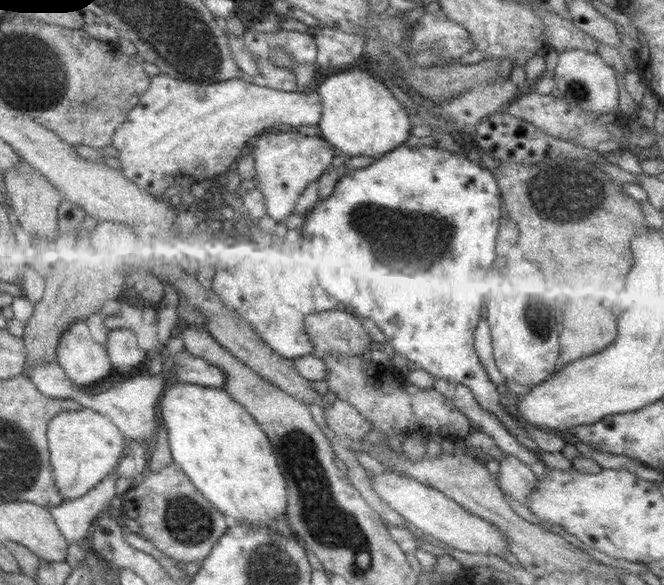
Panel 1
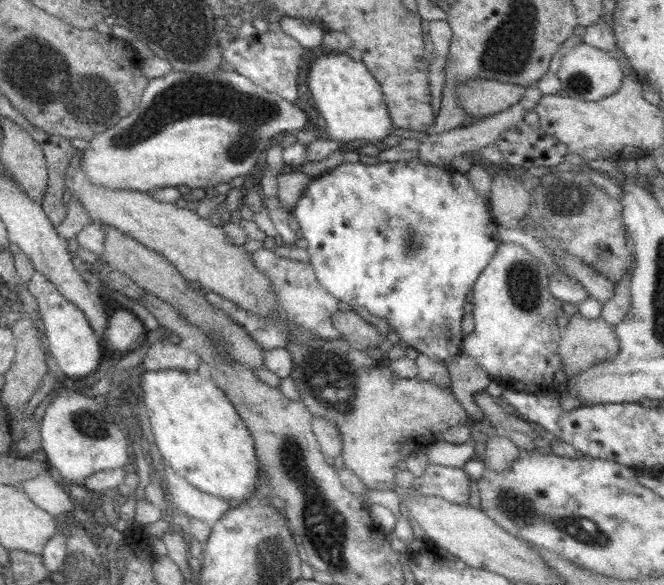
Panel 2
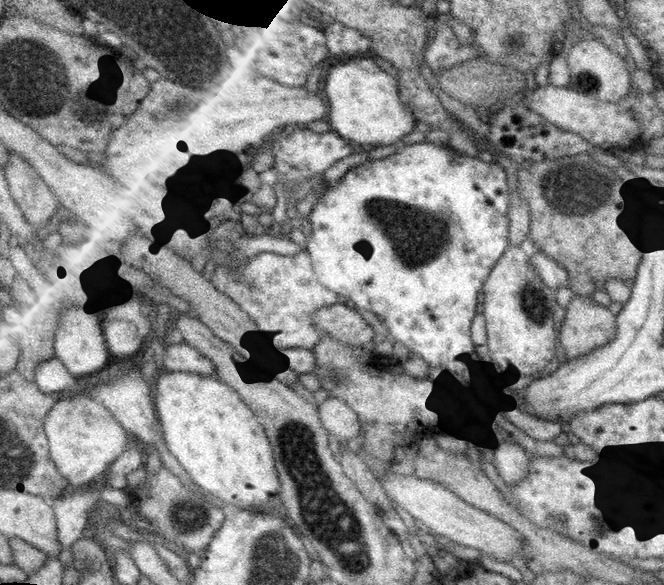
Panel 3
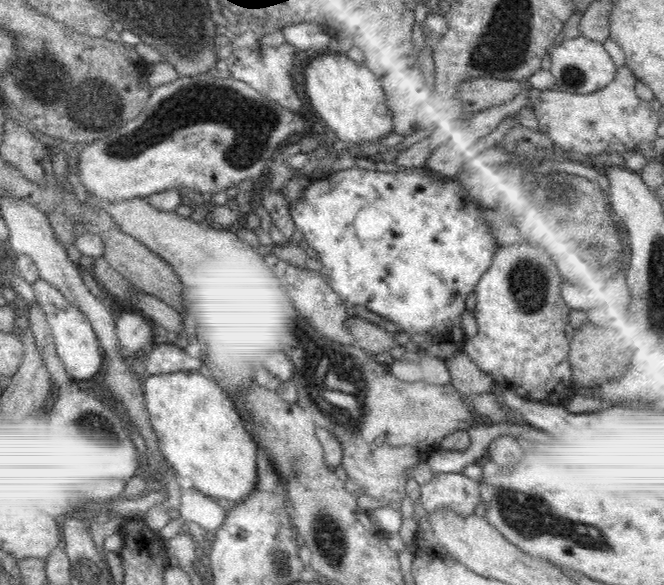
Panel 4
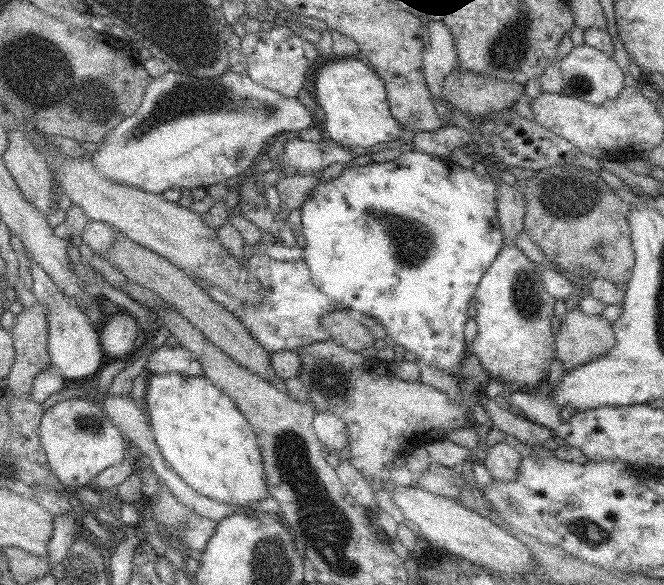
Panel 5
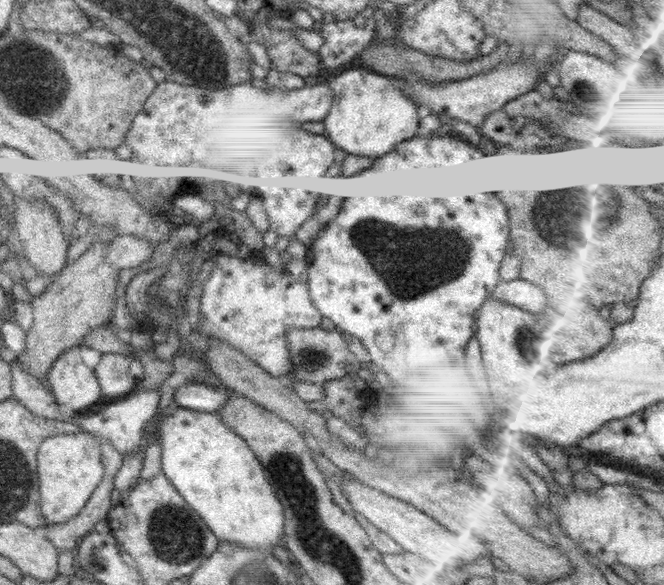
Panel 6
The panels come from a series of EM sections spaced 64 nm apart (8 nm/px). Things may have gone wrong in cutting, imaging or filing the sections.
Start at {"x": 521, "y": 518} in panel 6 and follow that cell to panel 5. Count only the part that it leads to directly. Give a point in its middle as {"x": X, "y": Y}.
{"x": 502, "y": 460}

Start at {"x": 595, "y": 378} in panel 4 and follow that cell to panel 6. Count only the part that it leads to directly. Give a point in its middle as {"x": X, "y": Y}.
{"x": 577, "y": 330}

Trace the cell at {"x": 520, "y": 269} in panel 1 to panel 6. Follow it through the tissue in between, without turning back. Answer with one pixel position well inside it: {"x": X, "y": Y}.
{"x": 526, "y": 295}

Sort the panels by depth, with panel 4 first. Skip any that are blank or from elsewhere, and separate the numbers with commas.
4, 2, 5, 3, 1, 6

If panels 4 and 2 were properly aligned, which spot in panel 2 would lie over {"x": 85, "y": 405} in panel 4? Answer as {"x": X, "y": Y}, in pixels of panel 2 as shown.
{"x": 80, "y": 399}

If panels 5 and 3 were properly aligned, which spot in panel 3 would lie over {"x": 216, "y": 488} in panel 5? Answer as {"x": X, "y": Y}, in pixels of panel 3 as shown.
{"x": 221, "y": 482}

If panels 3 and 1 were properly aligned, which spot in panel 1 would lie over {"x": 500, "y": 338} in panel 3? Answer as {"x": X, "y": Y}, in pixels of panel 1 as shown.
{"x": 502, "y": 344}

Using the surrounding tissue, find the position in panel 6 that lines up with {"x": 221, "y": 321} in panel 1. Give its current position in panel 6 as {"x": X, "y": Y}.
{"x": 211, "y": 342}

